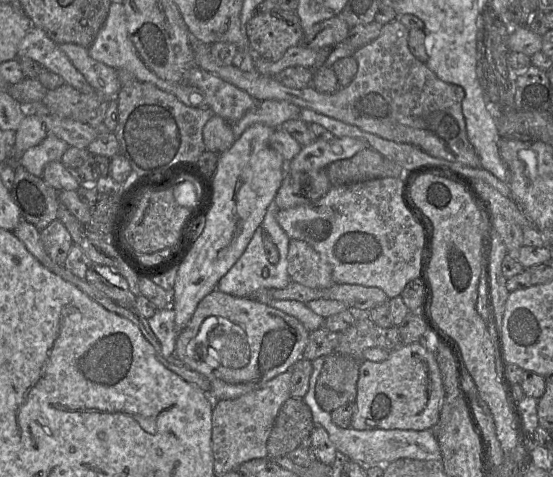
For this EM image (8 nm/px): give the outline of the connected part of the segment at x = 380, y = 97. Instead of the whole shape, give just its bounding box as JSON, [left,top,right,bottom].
[189,20,481,167]

